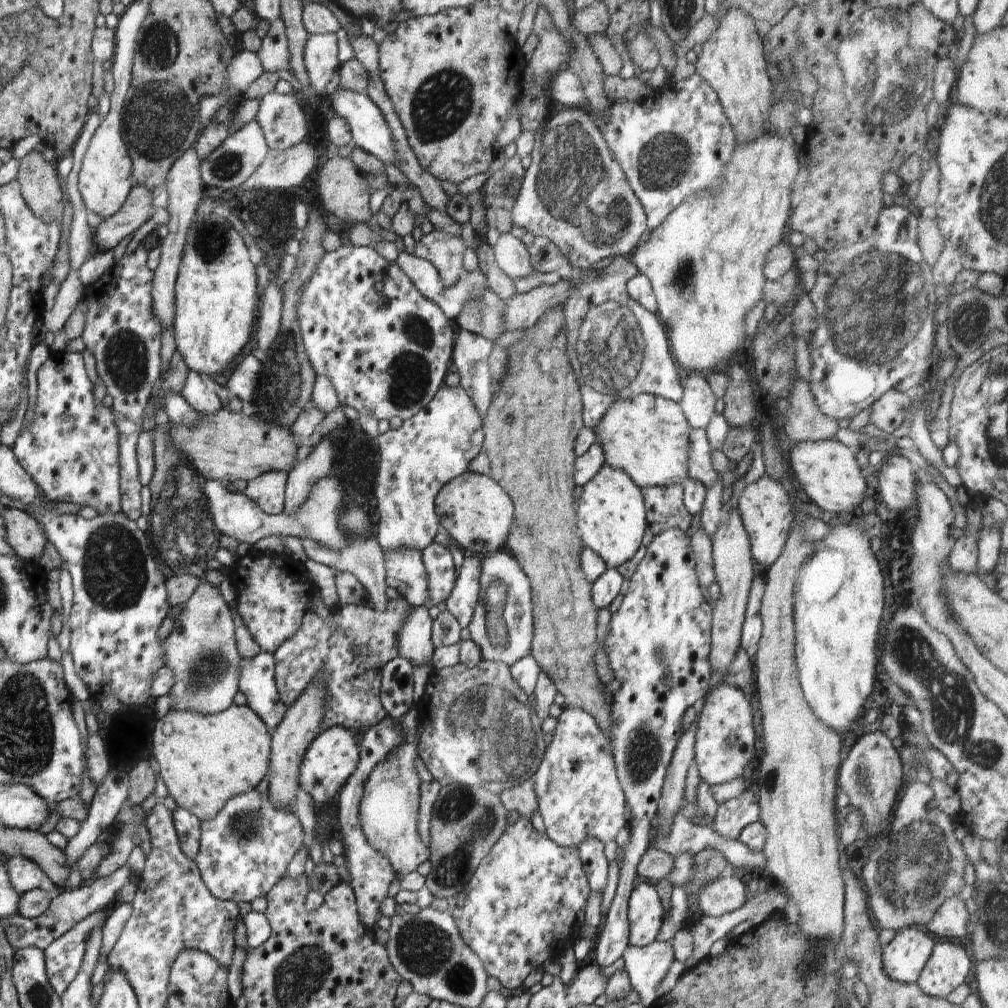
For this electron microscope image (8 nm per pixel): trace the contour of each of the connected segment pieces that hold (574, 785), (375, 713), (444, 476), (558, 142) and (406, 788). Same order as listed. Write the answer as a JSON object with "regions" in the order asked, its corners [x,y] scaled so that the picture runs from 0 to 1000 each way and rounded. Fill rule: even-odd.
{"regions":[[[[573,701],[559,702],[553,713],[548,735],[541,742],[537,757],[530,767],[530,786],[533,805],[539,812],[541,827],[554,839],[572,839],[581,831],[589,830],[599,837],[610,833],[616,821],[623,820],[623,802],[606,749],[606,734],[592,719],[590,712]]],[[[397,592],[386,595],[380,606],[360,598],[336,599],[324,614],[310,606],[302,608],[296,627],[271,649],[277,694],[286,702],[308,680],[318,674],[322,695],[316,728],[331,719],[357,728],[375,718],[384,710],[376,691],[379,664],[395,650],[394,628],[408,603],[402,593]]],[[[439,381],[435,389],[431,392],[431,395],[426,399],[425,403],[421,406],[416,407],[411,413],[404,415],[399,423],[394,426],[385,426],[382,430],[377,430],[373,435],[373,440],[375,440],[375,452],[373,456],[374,460],[374,473],[373,473],[373,486],[371,486],[371,492],[373,492],[375,510],[375,519],[371,521],[371,531],[373,536],[375,536],[377,544],[380,547],[386,547],[387,545],[396,545],[399,543],[405,543],[406,545],[415,545],[418,547],[422,545],[429,537],[435,528],[435,522],[437,522],[436,514],[432,509],[433,491],[437,488],[437,485],[446,476],[456,472],[459,468],[464,467],[464,461],[472,451],[478,446],[479,438],[481,437],[481,431],[479,428],[479,411],[473,408],[473,405],[470,403],[468,396],[465,391],[462,391],[462,388],[456,383],[444,384],[442,381]]],[[[565,106],[562,109],[554,109],[547,119],[537,123],[532,135],[532,145],[527,151],[528,161],[524,168],[521,169],[521,174],[512,195],[510,204],[507,209],[507,218],[511,224],[518,224],[520,228],[529,232],[530,235],[542,235],[547,238],[554,248],[562,255],[567,264],[574,267],[583,267],[586,262],[605,256],[605,254],[625,254],[637,236],[637,232],[642,227],[642,216],[637,201],[633,198],[630,190],[625,187],[621,174],[617,171],[616,165],[607,157],[606,149],[603,149],[601,138],[596,132],[595,126],[589,123],[589,120],[584,116],[584,113],[579,110],[579,107]]],[[[403,735],[382,755],[375,757],[362,776],[356,800],[356,813],[364,834],[388,855],[396,872],[414,864],[428,848],[414,824],[417,783],[413,751],[414,740]]]]}

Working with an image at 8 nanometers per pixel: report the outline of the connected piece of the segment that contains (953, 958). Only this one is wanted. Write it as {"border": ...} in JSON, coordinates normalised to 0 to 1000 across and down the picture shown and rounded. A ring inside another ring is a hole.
{"border":[[[929,935],[909,976],[917,986],[938,991],[956,975],[964,952],[952,938]]]}

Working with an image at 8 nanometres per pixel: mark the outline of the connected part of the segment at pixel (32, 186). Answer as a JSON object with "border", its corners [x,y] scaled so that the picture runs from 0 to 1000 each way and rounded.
{"border":[[[32,149],[18,161],[16,178],[21,182],[21,192],[26,202],[42,220],[60,223],[63,210],[63,194],[54,163],[44,159],[42,153],[36,149]]]}

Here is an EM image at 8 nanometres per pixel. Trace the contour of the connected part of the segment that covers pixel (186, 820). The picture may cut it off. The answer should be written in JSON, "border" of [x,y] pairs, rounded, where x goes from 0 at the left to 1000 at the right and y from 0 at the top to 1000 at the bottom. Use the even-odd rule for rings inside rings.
{"border":[[[176,801],[170,807],[181,845],[185,851],[192,854],[197,844],[199,815],[192,808],[181,801]]]}

